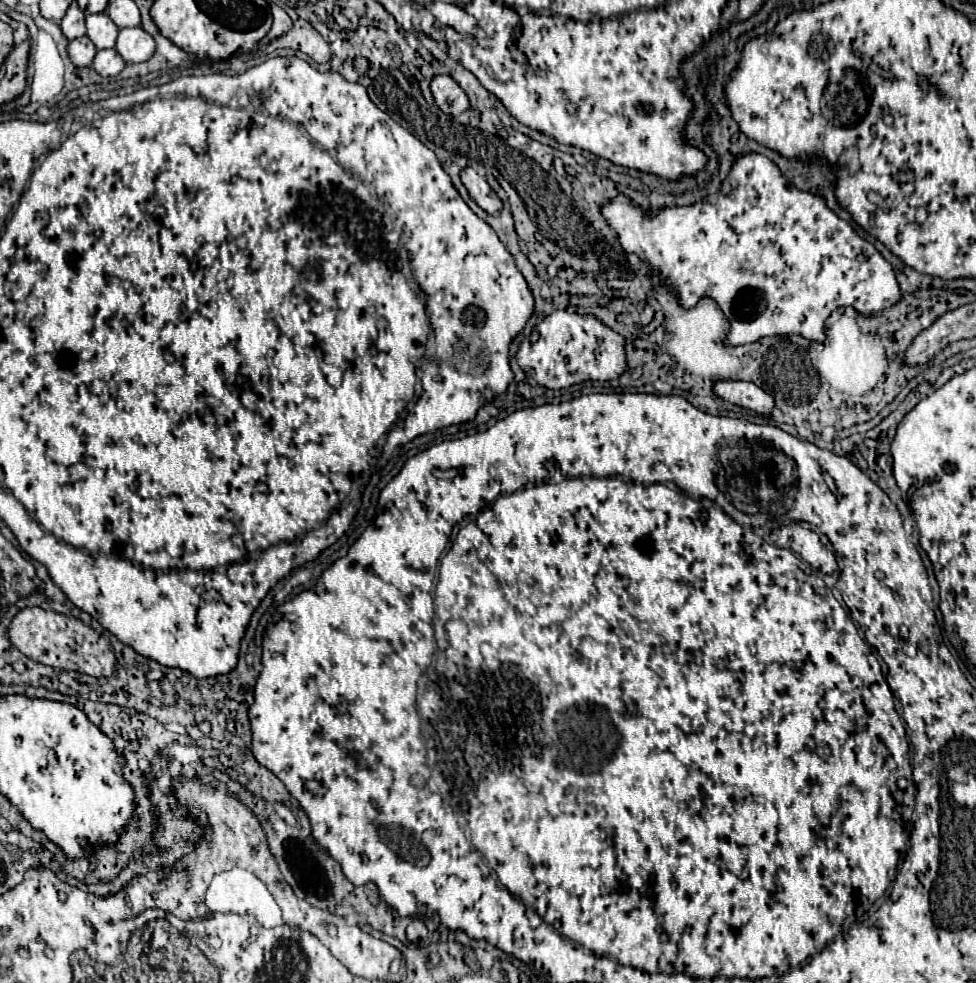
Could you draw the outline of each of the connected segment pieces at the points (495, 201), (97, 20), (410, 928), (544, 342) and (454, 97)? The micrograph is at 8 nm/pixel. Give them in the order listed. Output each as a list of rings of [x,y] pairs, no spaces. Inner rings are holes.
[[[467,167],[467,169],[461,173],[461,181],[463,181],[463,185],[467,187],[471,199],[473,199],[483,211],[487,211],[489,215],[495,215],[495,213],[501,211],[501,207],[503,207],[501,199],[495,195],[495,191],[493,191],[493,199],[491,199],[491,187],[489,187],[489,183],[487,183],[485,177],[481,177],[475,169]]]
[[[87,13],[87,35],[95,43],[97,49],[109,49],[115,45],[119,27],[109,19],[109,15],[103,13]]]
[[[413,919],[409,925],[407,925],[407,939],[411,943],[419,943],[421,939],[427,937],[427,927],[423,925],[423,921],[419,919]]]
[[[553,311],[533,331],[531,341],[523,341],[517,351],[517,363],[547,389],[563,389],[581,381],[609,381],[627,371],[625,337],[601,323],[595,315]]]
[[[437,75],[431,81],[431,91],[437,107],[447,115],[459,115],[469,109],[469,99],[451,75]]]

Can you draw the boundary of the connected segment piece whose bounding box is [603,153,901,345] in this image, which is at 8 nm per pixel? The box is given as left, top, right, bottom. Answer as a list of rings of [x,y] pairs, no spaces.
[[[759,153],[743,155],[733,165],[715,205],[705,201],[691,207],[661,209],[645,219],[637,205],[627,201],[625,195],[619,195],[603,207],[603,215],[627,253],[637,253],[653,267],[651,273],[659,273],[663,283],[679,289],[679,303],[683,307],[693,307],[703,295],[719,303],[731,323],[727,345],[745,345],[765,335],[791,333],[823,341],[823,323],[837,307],[849,305],[863,315],[875,315],[895,305],[901,297],[895,273],[881,253],[869,241],[861,239],[847,221],[839,219],[821,197],[793,187],[779,167]]]

